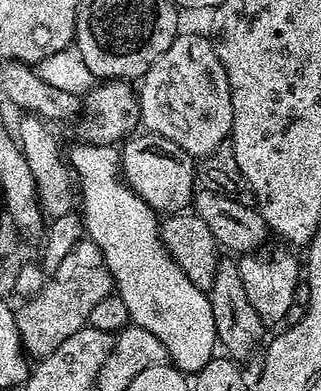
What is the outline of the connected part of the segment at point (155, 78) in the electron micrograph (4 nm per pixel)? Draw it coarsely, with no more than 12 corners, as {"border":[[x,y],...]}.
{"border":[[209,35],[142,77],[140,124],[193,158],[229,141],[232,90]]}

